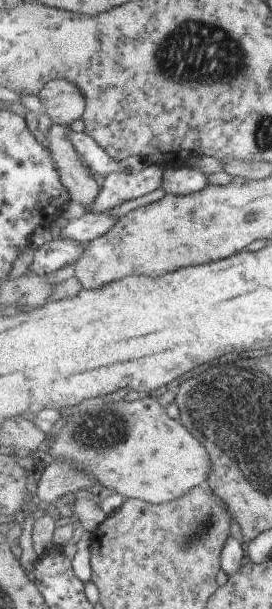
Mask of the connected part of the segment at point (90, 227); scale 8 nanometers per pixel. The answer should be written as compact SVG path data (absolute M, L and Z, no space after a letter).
M86 212L80 218L69 220L69 223L62 228L60 236L89 245L94 239L98 240L108 234L119 218L119 216L112 216L112 214L100 213L97 215Z

